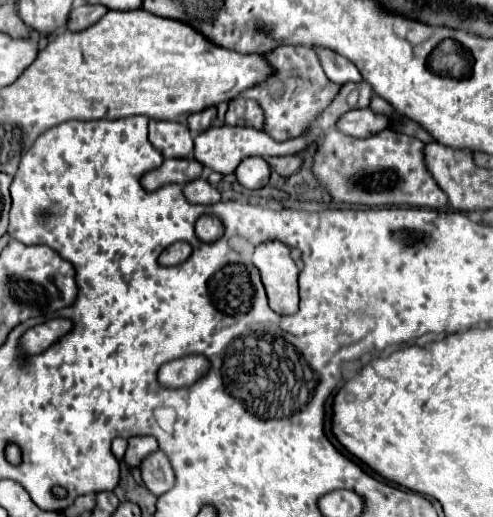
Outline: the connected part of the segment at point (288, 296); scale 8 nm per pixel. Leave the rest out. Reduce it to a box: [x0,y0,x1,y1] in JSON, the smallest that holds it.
[251,241,299,315]

